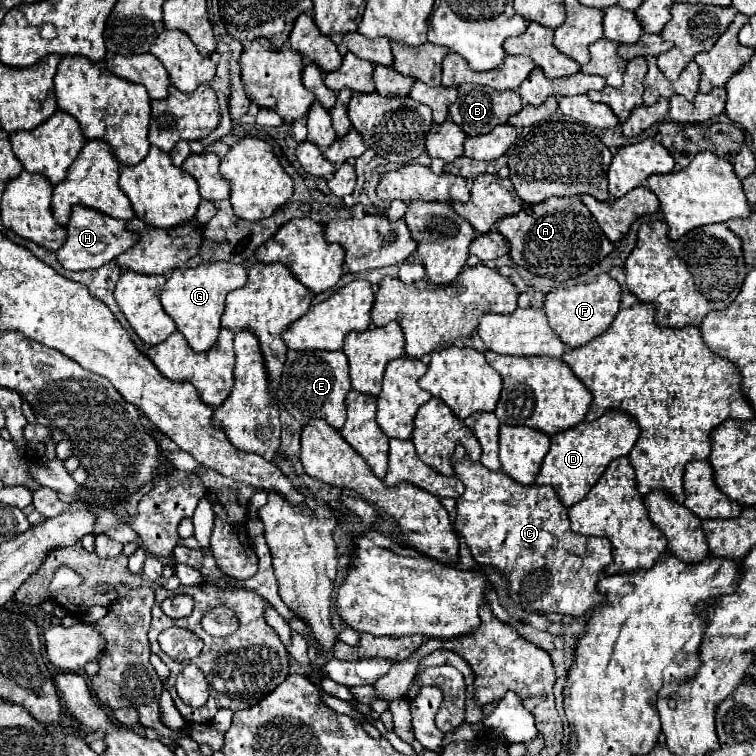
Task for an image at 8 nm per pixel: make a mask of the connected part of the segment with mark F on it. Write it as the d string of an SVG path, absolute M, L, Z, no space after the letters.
M609 274L597 276L591 284L577 284L571 288L555 288L545 296L543 312L555 334L569 346L579 348L599 334L603 334L615 320L621 308L621 286Z

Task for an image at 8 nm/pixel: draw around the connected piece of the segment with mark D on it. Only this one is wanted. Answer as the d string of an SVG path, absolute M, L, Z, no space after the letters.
M605 412L595 422L581 422L571 430L551 436L551 450L543 458L541 472L535 478L535 484L551 484L559 500L571 508L597 484L611 460L627 456L639 438L637 422L623 412Z

